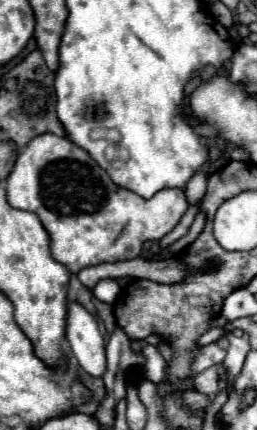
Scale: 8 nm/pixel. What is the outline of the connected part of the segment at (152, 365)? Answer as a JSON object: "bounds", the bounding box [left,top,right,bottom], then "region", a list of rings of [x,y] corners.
{"bounds":[138,344,166,382],"region":[[[148,344],[138,354],[144,356],[144,360],[146,360],[144,366],[142,366],[142,370],[144,370],[144,376],[148,380],[152,380],[152,382],[166,380],[166,360],[160,356],[160,352],[158,352],[156,346]]]}

